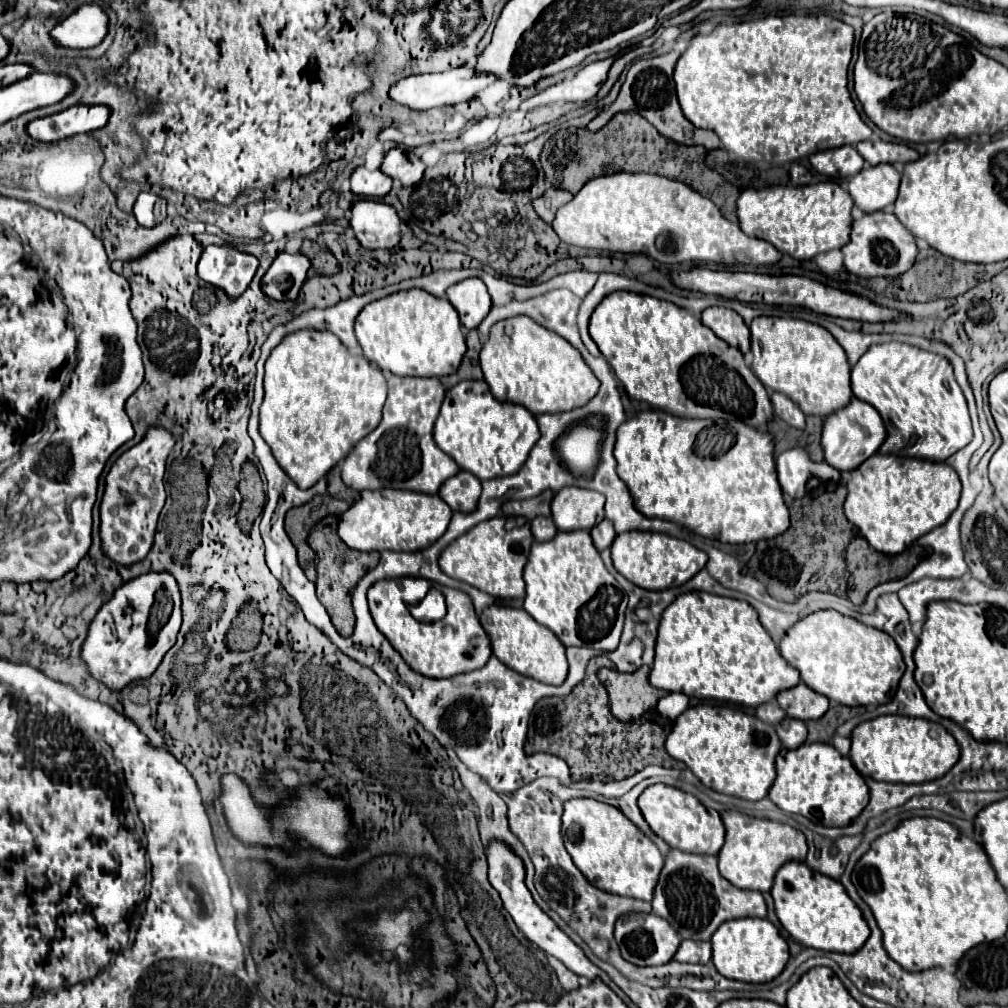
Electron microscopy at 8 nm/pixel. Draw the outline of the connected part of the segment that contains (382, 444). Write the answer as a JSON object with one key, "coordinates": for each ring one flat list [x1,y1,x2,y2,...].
{"coordinates":[[391,377,387,385,389,385,389,395,383,407,383,419,341,461,343,483,355,491,393,487,393,489,409,489,409,491,433,495,451,475,459,471,457,463,453,463,453,459,449,459,449,455,445,455,433,441,433,423,445,399,445,389,437,377]]}

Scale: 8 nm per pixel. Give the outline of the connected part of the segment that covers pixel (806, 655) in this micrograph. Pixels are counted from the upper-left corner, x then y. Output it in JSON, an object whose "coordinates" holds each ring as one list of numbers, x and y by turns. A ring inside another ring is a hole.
{"coordinates":[[831,609,815,611,797,621,781,639,779,651,799,669,807,687,849,707,887,703,905,671,901,651,889,635]]}

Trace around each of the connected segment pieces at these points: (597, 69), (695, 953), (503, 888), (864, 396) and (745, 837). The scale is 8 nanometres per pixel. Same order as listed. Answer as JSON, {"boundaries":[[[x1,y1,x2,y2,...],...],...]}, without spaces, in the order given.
{"boundaries":[[[609,57,609,59,599,59,581,67,575,77,561,83,561,95,565,95,565,99,569,101,587,101,595,97,601,85,605,83,607,71,613,61,615,59]],[[685,939,677,953,675,959,681,963,709,963,711,959,711,943,709,941,693,941]],[[491,839,489,845,485,847,485,853,487,853,485,857,487,857,487,865,489,865,489,883,497,889,497,893,499,893,499,897,501,897,501,901,503,901,503,907,509,911,509,915,511,915,513,921,517,923,519,931,521,931,531,943,535,943,545,955,551,955,551,957,559,959,559,961,561,961,569,971,573,971,575,975,585,977,587,981,593,981,593,979,597,977,597,979,601,979,605,985,609,985,621,999,625,999,627,995,609,979,609,975,607,975,603,969,599,969,597,965,593,965,593,963,585,957,585,953,581,951,581,947,577,947,577,945,557,927,557,923,555,923,547,913,543,913,541,907,533,901,533,895,531,895,531,891,529,891,527,885,525,885,525,867,523,867,521,857,515,855,515,851,511,851,511,847,509,847,505,841,501,841,501,839]],[[897,341,873,345,851,367,851,391,857,399,871,403,885,423,887,439,881,453,899,451,905,457,945,461,973,437,965,397,943,355]],[[725,811,723,823,727,827,725,845,719,851,719,871,721,875,741,889,753,889,753,891,769,891,773,885,773,877,777,869,787,861,805,861,807,841,805,835,791,825,783,825,769,819,757,819,743,815,739,811]]]}

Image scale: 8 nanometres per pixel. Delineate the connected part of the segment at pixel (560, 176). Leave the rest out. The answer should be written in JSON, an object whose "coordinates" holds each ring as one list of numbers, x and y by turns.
{"coordinates":[[637,111,617,113,603,129,591,133,587,129,567,127,559,129,543,147,541,163,545,169,547,181,555,187,563,187,571,193,577,193,589,179,599,175,611,175,617,171,633,171,633,173,657,173,675,181,683,181,701,195,709,197,729,221,737,221,735,201,739,197,739,189,725,181,717,171,709,171,705,165,707,149,701,145,681,145,665,139,645,117,637,115]]}

